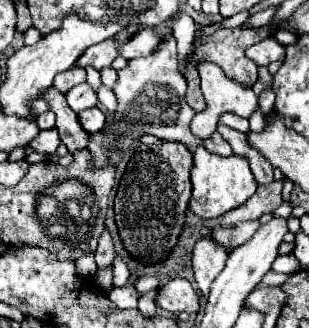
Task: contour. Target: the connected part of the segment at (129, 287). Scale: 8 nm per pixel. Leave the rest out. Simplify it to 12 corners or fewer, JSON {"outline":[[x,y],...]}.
{"outline":[[133,271],[123,287],[109,291],[119,309],[133,309],[139,301],[135,289],[139,273]]}

